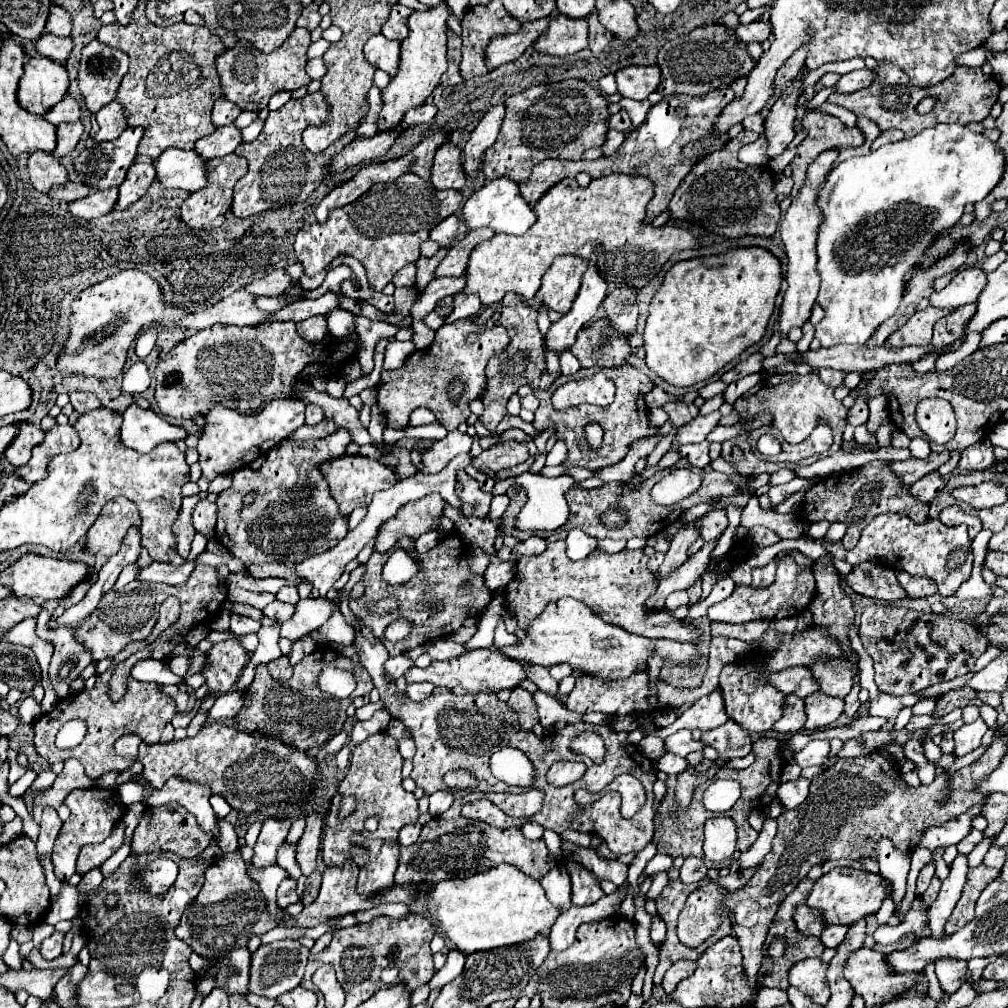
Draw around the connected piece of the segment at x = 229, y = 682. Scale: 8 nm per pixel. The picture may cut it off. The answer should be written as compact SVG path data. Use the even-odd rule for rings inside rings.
M239 641L215 643L213 649L209 651L209 665L203 669L209 693L221 695L231 691L247 659L249 659L249 653L241 647Z

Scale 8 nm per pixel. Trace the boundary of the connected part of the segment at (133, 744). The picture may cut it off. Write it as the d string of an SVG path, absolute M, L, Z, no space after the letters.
M125 735L125 737L121 737L121 741L117 741L115 743L115 753L123 753L123 755L137 755L137 747L141 745L141 737L137 737L137 735Z

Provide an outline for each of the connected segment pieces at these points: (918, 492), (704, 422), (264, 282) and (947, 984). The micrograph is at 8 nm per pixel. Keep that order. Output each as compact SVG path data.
M933 471L933 473L921 477L919 481L915 481L915 483L911 485L911 493L913 493L913 497L917 497L919 501L929 503L929 501L933 501L933 499L937 497L937 493L943 489L943 485L945 485L945 483L943 483L941 475L939 475L937 471Z
M713 411L713 413L709 413L709 415L699 415L699 417L695 417L691 423L683 425L683 427L677 431L675 439L677 439L679 443L701 443L701 441L705 441L705 437L717 427L719 419L721 419L721 413L719 413L719 411Z
M277 269L271 275L265 275L263 279L253 281L251 285L247 285L245 289L253 295L267 295L267 297L277 297L281 293L285 293L287 289L293 287L293 277L289 277L287 271Z
M949 959L949 961L939 961L935 965L937 979L947 995L953 995L963 983L965 983L965 973L967 973L967 963L959 959Z

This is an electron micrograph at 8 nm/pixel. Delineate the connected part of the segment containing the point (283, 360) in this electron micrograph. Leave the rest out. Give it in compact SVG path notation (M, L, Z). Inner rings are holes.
M271 321L259 327L237 327L237 325L213 325L209 329L197 331L179 345L175 345L155 369L155 401L163 415L175 419L195 419L205 417L213 405L225 405L227 409L237 409L239 413L257 413L265 401L291 397L293 381L303 373L311 363L329 367L333 377L341 375L341 369L347 361L357 361L361 341L357 333L351 333L349 341L337 341L333 335L327 335L323 343L307 343L295 329L293 321Z

